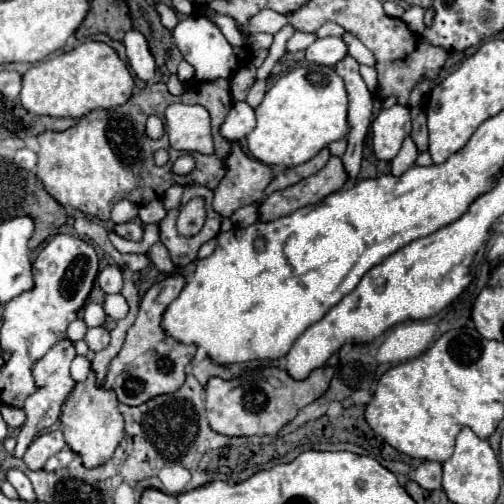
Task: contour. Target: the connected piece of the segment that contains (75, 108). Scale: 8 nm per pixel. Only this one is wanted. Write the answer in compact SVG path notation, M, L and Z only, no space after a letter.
M84 42L78 48L34 64L22 76L20 104L40 116L82 118L92 110L110 110L132 96L134 80L126 64L104 42Z

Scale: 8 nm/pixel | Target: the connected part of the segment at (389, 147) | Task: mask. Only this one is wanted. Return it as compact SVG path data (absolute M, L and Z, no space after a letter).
M390 106L380 110L380 114L372 120L372 150L378 160L392 160L402 140L410 134L410 110L406 106Z

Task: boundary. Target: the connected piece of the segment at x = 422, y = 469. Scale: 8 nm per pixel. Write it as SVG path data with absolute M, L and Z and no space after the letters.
M422 462L414 472L414 480L424 490L438 490L442 486L442 464L440 462Z

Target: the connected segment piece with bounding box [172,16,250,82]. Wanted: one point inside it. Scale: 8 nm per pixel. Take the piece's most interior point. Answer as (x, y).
(199, 39)

